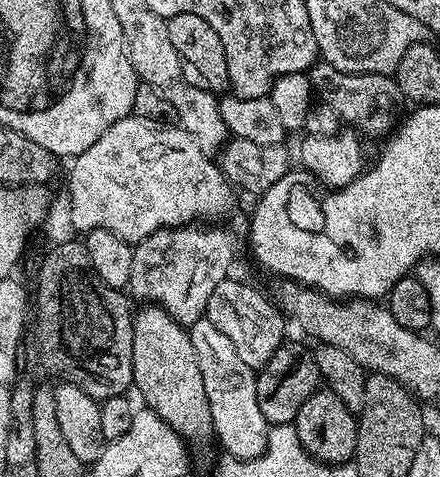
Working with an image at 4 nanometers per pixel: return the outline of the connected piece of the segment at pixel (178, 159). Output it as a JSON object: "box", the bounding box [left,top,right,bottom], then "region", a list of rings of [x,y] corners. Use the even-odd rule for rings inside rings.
{"box":[67,114,231,246],"region":[[[134,114],[126,116],[113,122],[70,164],[67,196],[71,199],[71,224],[80,234],[94,228],[113,230],[117,238],[134,246],[162,228],[218,221],[215,219],[231,208],[231,181],[178,126],[158,124]]]}

